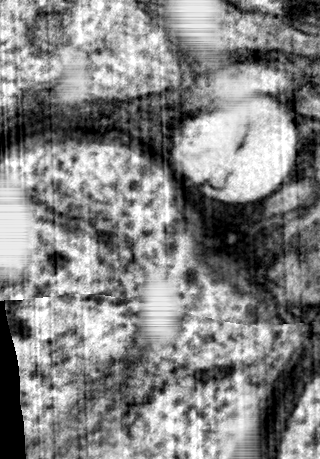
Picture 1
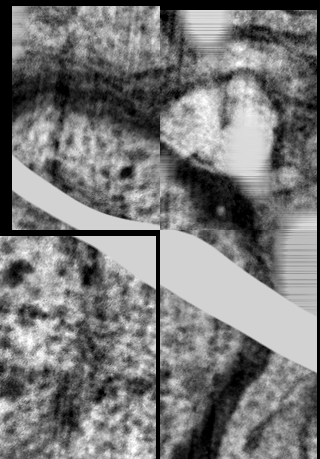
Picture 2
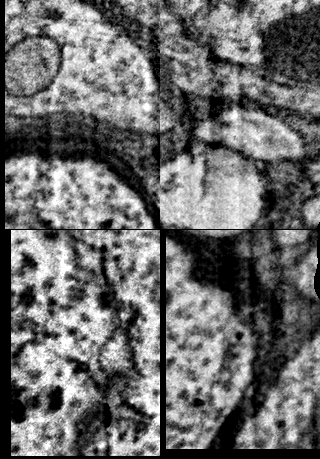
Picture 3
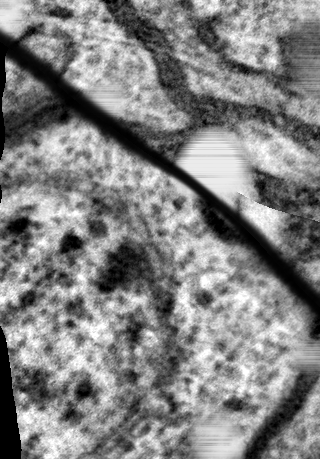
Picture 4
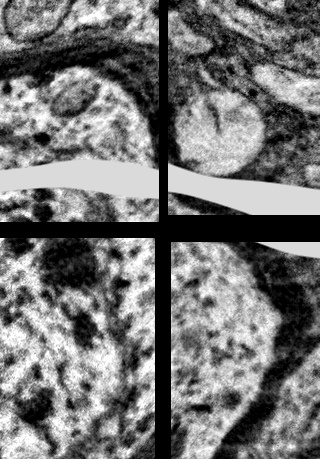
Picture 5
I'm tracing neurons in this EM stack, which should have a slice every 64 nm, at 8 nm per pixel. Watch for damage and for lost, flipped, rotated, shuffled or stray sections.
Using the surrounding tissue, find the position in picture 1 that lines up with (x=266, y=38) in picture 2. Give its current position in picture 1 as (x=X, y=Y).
(x=280, y=60)

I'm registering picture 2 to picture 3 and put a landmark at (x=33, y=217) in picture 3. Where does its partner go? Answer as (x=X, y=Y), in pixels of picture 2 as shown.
(x=56, y=165)

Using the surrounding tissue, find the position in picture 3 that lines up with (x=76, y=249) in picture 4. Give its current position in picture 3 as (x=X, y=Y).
(x=33, y=271)

